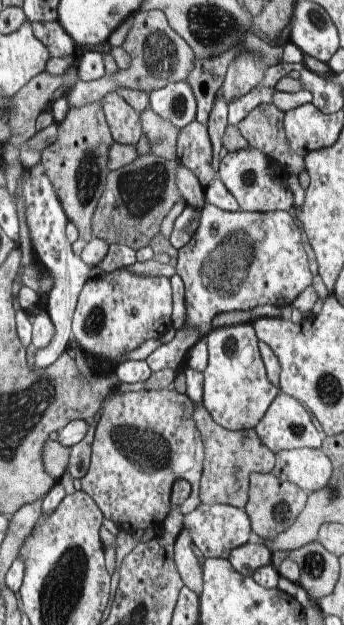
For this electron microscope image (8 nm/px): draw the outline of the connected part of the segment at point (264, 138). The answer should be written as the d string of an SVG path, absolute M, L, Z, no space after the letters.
M267 101L253 108L237 129L249 147L279 163L290 176L299 176L306 171L304 158L290 151L285 141L283 119L284 112Z

